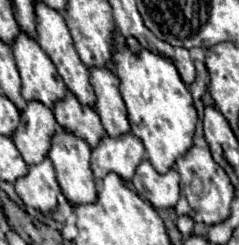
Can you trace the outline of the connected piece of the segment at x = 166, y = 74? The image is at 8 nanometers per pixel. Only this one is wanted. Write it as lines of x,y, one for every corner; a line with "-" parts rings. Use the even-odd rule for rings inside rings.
134,38
120,40
116,44
124,44
124,50
116,50
114,54
114,72
120,78
120,92
128,108
132,134
142,140
148,160
156,168
156,172
166,174
170,168
176,166
176,160
182,158
192,146
198,114
190,90
168,58
140,48

